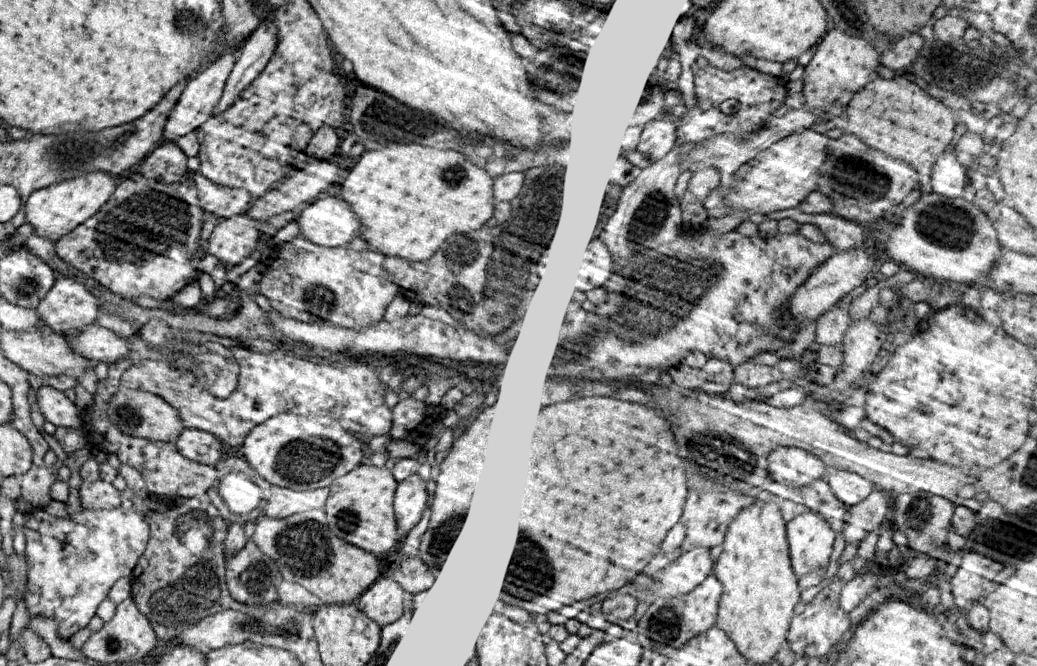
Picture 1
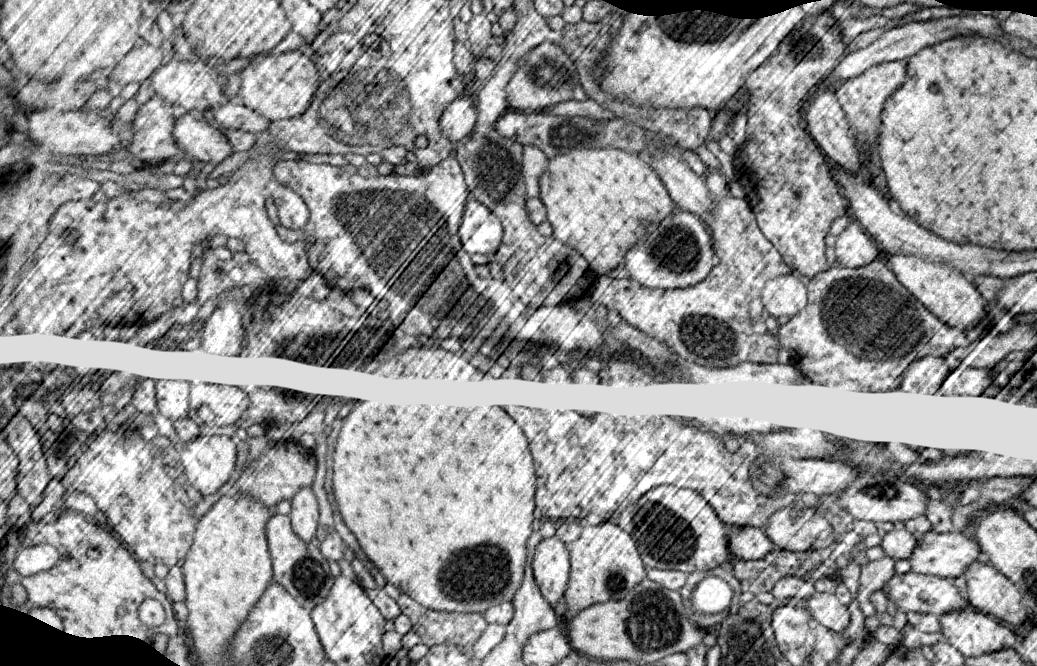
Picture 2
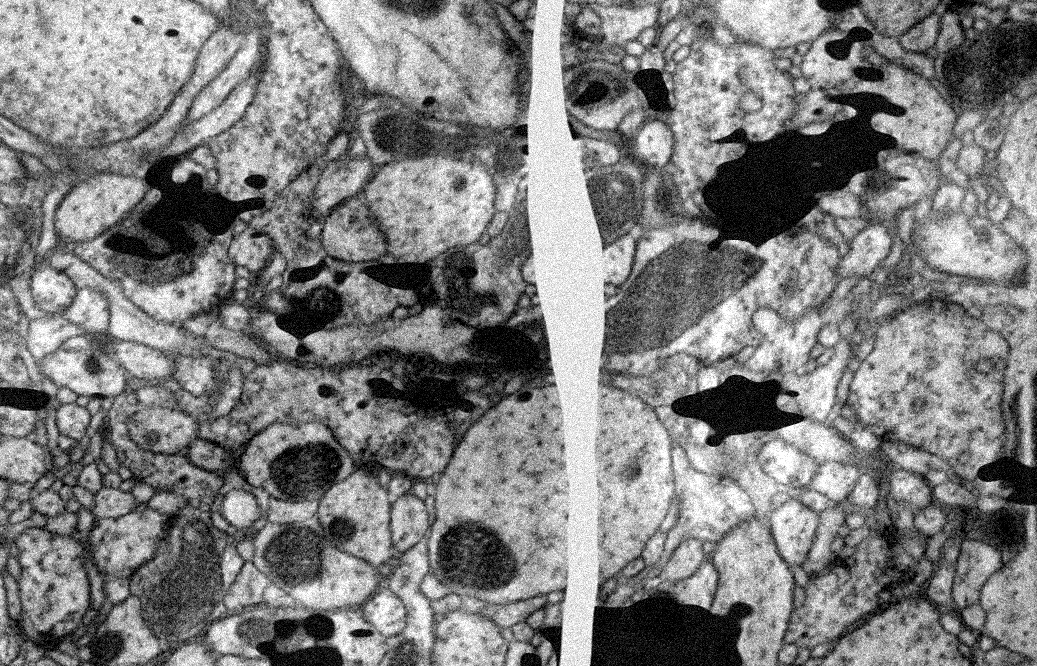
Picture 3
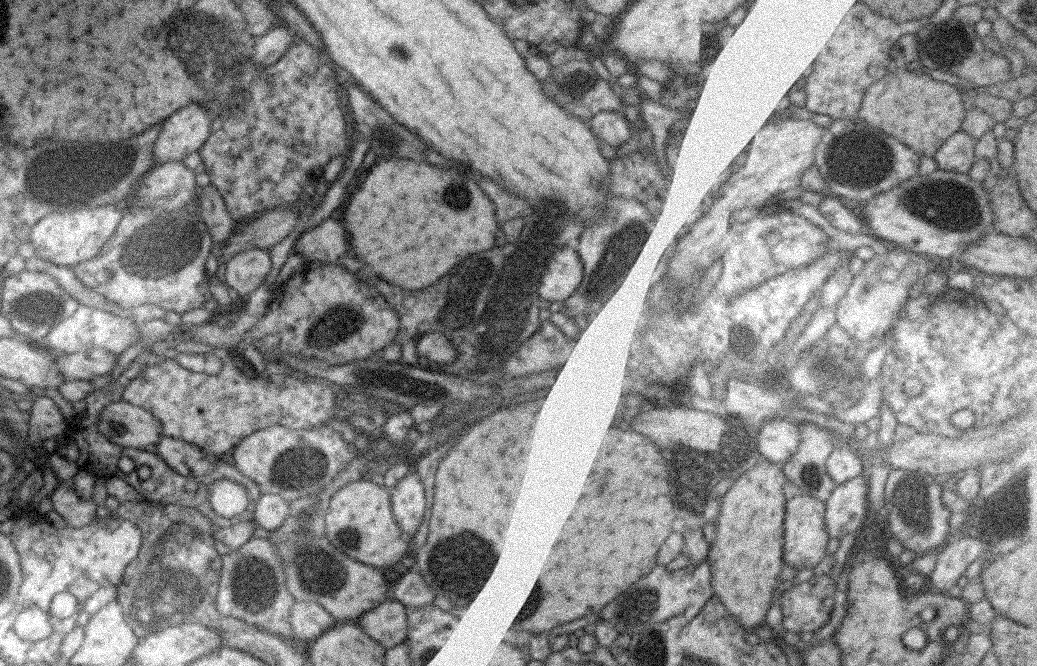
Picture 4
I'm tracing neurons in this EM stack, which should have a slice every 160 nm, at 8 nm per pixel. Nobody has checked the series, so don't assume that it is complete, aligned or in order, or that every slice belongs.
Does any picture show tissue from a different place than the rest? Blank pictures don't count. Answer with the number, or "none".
none

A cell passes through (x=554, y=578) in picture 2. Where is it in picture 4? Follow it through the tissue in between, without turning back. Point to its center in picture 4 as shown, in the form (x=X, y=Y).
(x=408, y=496)

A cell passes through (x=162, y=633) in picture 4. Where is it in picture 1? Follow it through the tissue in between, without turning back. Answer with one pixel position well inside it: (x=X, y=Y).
(x=277, y=625)

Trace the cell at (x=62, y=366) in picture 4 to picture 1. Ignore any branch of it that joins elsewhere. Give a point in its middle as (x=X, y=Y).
(x=99, y=344)

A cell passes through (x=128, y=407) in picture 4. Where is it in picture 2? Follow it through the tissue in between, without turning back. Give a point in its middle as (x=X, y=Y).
(x=800, y=529)

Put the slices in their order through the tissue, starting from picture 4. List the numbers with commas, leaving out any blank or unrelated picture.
4, 1, 3, 2

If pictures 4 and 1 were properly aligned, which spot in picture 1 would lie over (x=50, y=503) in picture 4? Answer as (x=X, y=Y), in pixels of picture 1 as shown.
(x=59, y=490)

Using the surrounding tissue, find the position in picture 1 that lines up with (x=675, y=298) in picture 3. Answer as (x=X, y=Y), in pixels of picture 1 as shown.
(x=659, y=304)

